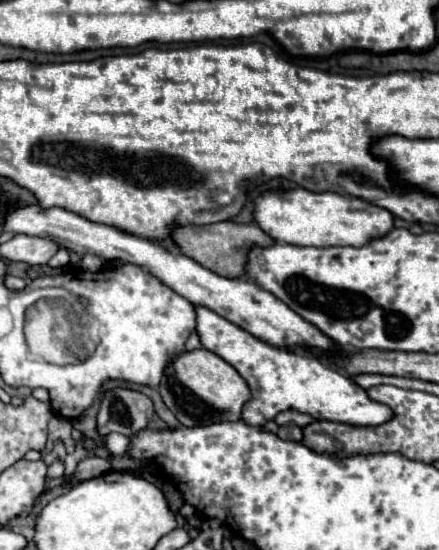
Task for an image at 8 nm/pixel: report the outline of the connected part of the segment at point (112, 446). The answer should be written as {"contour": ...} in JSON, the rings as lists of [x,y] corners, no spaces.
{"contour":[[[109,433],[107,435],[107,447],[113,455],[123,455],[127,451],[127,437],[121,433]]]}

